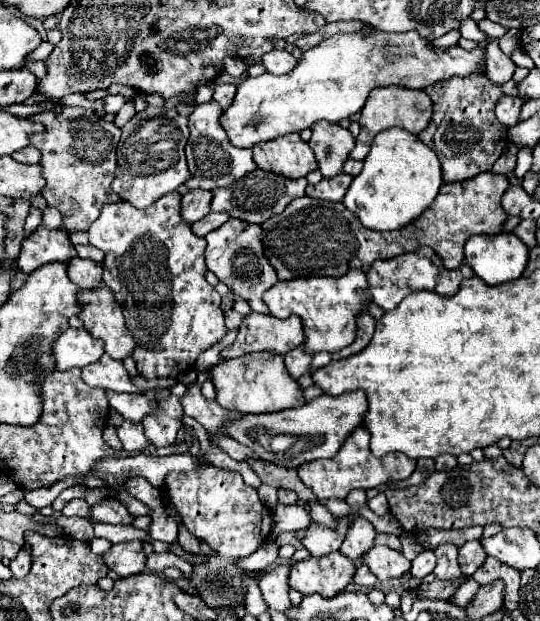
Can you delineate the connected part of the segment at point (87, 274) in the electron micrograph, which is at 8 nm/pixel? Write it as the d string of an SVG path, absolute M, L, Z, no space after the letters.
M72 258L68 262L68 278L78 286L78 288L94 288L98 286L102 276L102 266L94 260L88 258Z

